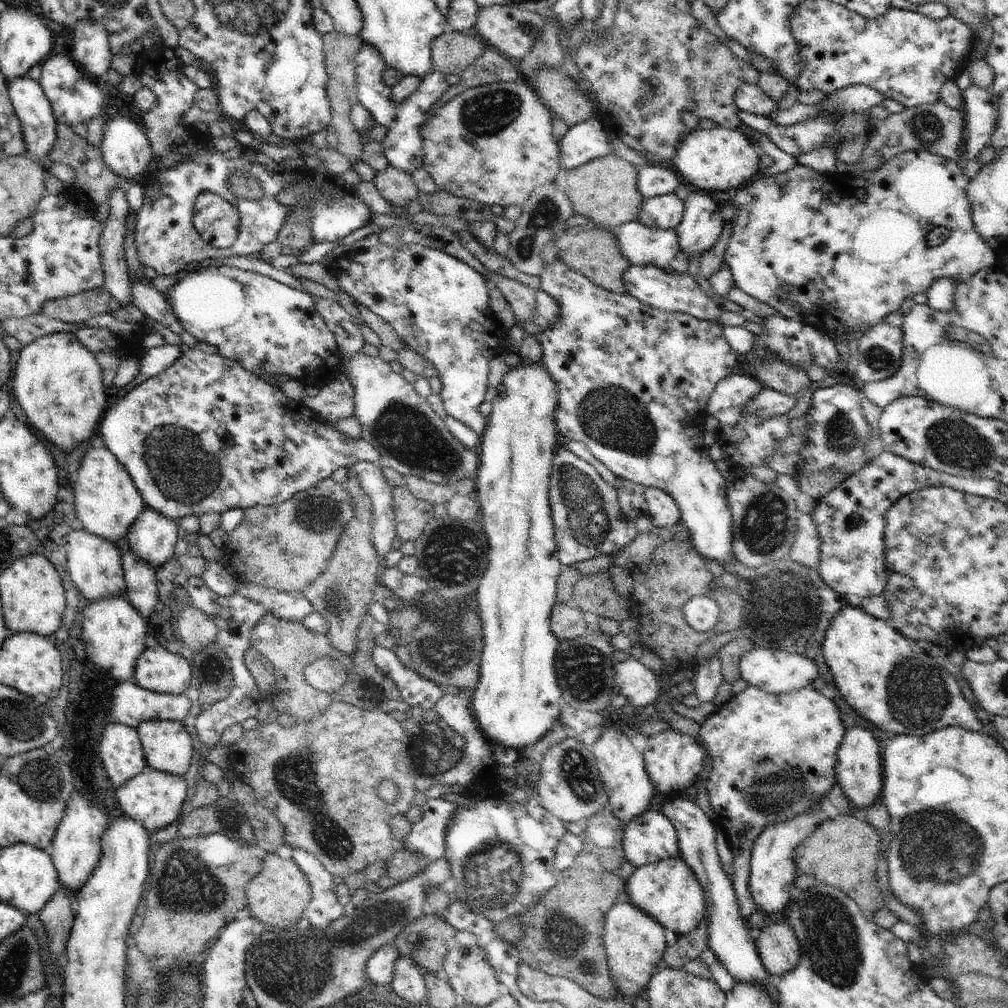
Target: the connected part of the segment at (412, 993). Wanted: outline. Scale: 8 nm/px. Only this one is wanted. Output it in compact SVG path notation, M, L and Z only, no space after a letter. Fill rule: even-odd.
M399 957L395 965L391 989L410 1003L427 1002L424 970L409 957Z

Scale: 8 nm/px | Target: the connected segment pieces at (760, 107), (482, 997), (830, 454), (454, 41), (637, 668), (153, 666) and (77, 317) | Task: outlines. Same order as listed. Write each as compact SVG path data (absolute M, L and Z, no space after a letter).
M742 84L735 93L736 107L743 112L770 118L780 102L769 98L757 85Z
M466 931L457 932L454 936L455 946L446 956L441 974L448 980L449 986L454 993L468 1004L474 1006L488 1006L494 1000L498 1000L502 994L503 987L498 981L494 968L487 962L486 956L479 954L477 936Z
M852 382L820 388L814 392L812 406L806 413L808 424L810 424L810 428L804 435L807 438L806 445L798 452L804 458L805 464L796 473L796 477L802 473L826 471L831 466L850 476L863 470L863 467L869 464L872 459L866 458L864 450L870 436L870 426L866 418L862 416L863 397L861 386Z
M446 31L433 41L431 62L444 77L460 75L485 51L485 43L475 33Z
M632 657L625 662L614 664L613 684L620 689L620 694L628 699L628 705L633 707L647 707L654 703L659 698L660 693L663 692L658 680L658 674L650 670Z
M160 644L145 650L136 660L134 675L132 680L141 688L156 693L187 693L192 678L192 668L190 664L182 658L181 654L172 654L171 650L163 648Z
M105 287L49 301L42 313L64 323L87 323L93 317L109 313L110 292Z

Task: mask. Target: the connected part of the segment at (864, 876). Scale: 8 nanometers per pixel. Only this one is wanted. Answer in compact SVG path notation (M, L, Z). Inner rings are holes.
M840 814L834 820L824 821L796 848L795 864L800 874L814 875L818 882L837 887L848 894L858 904L863 916L873 921L876 912L886 907L876 882L880 845L881 834L862 815Z

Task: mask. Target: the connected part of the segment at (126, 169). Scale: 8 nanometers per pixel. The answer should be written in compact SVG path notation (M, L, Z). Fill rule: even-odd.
M126 115L105 117L105 134L103 144L99 147L102 160L114 174L126 180L140 174L144 176L146 174L144 170L146 170L149 160L152 159L153 151L141 120L138 121L135 117Z

